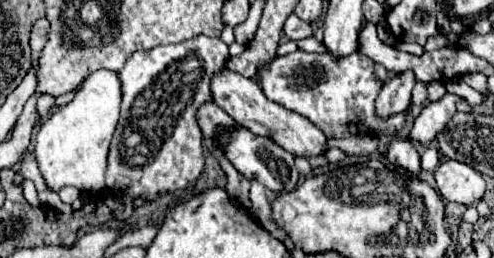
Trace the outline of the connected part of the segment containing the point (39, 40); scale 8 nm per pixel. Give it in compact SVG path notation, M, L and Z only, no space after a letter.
M39 19L31 31L31 49L35 53L41 53L45 43L47 43L47 35L49 35L49 21L47 19Z

